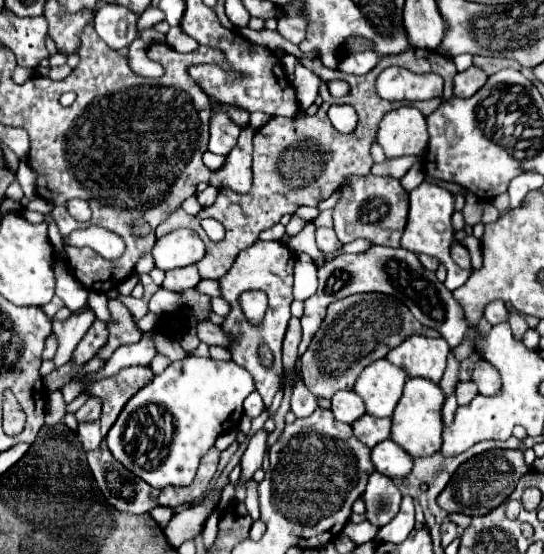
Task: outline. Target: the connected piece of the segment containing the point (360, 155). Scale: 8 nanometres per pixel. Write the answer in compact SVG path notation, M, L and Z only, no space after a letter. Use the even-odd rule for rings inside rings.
M406 49L402 53L396 55L384 55L380 57L378 65L366 73L366 75L352 75L350 77L350 93L346 97L332 99L330 95L322 97L322 105L318 107L316 115L300 115L300 117L272 117L264 127L258 129L258 133L254 135L254 163L252 163L252 173L254 173L254 185L250 189L250 193L246 195L236 195L234 191L220 191L220 195L216 197L214 205L204 207L198 215L188 215L186 211L174 211L174 215L170 215L162 225L158 225L156 229L156 237L160 239L162 235L178 229L178 227L188 227L194 229L200 239L206 243L206 255L200 263L196 263L200 277L202 279L218 279L222 277L230 265L234 263L234 257L242 251L248 249L250 245L254 245L258 241L258 235L264 229L270 229L272 225L276 225L280 221L282 215L286 213L294 213L296 207L300 205L310 205L316 207L322 199L328 199L346 177L350 175L368 175L370 167L372 167L372 157L370 157L370 145L376 137L378 131L378 123L380 119L402 105L414 105L416 109L420 109L424 115L430 115L432 111L438 109L438 105L442 101L448 101L452 97L452 79L456 75L456 67L452 63L450 57L440 55L438 51L432 49ZM386 67L404 67L408 71L414 73L438 73L444 79L444 95L436 97L436 99L428 99L428 101L386 101L382 99L376 89L376 77L386 69ZM334 103L346 103L352 105L358 113L358 125L352 133L340 133L334 129L334 125L328 119L328 107ZM212 217L216 221L220 221L226 229L226 237L220 243L212 243L200 221Z

